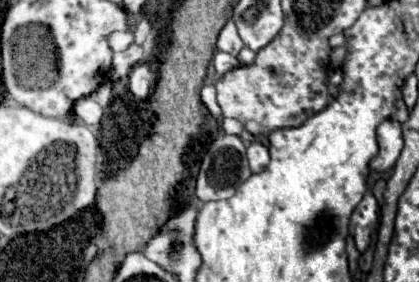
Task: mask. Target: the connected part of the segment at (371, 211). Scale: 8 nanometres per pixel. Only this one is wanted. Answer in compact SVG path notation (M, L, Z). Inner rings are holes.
M365 194L363 200L357 204L351 216L349 232L355 238L355 246L359 252L365 252L371 240L371 232L378 226L379 206L373 194Z

